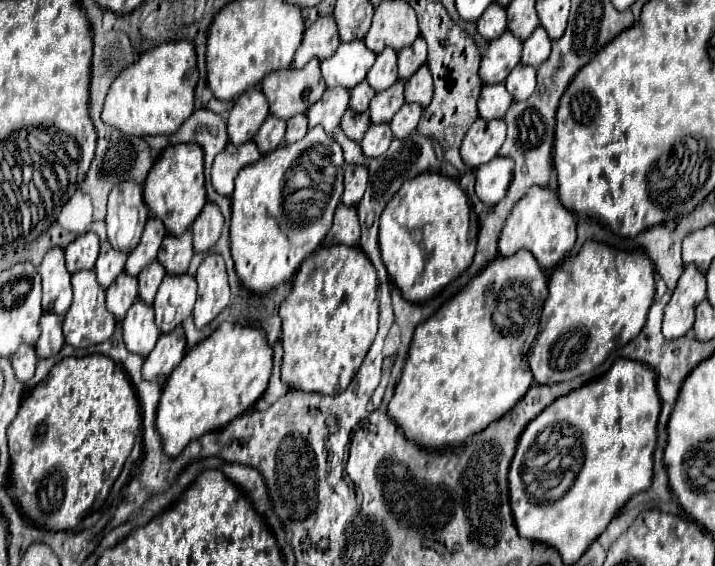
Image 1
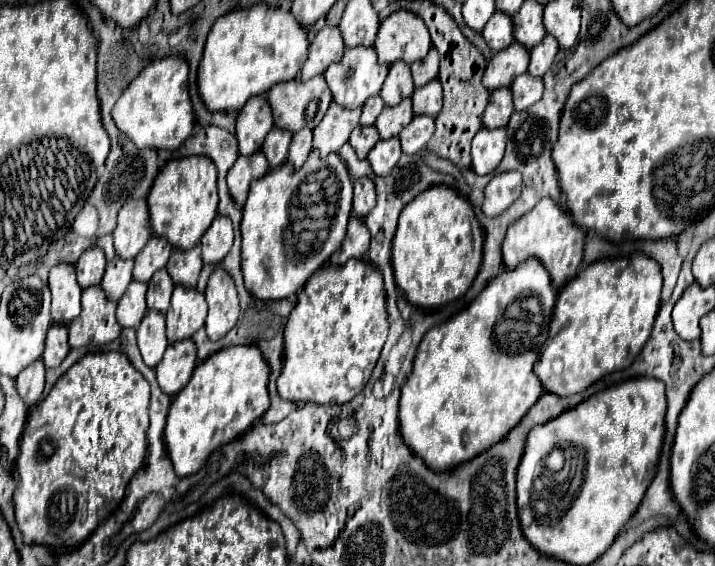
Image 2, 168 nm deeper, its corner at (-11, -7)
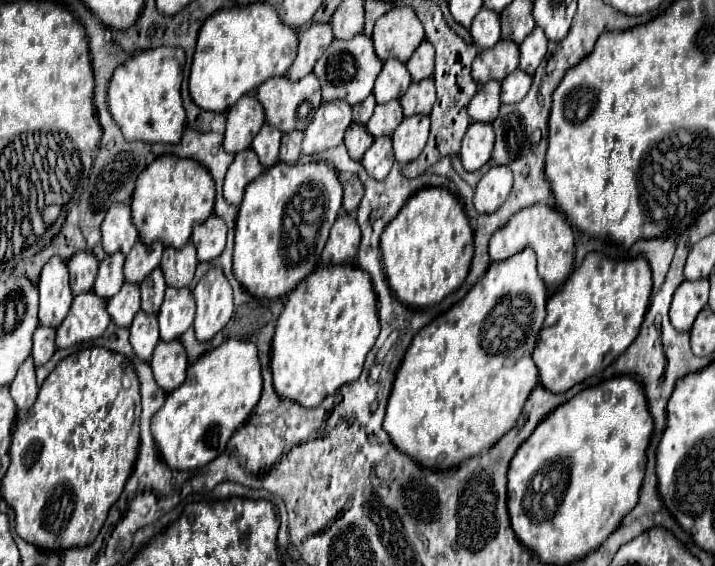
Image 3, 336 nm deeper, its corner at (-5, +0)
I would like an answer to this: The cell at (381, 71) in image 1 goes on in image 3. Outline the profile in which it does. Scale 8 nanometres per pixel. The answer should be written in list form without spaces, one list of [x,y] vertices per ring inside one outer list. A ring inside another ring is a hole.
[[[388,59],[376,79],[372,93],[378,103],[388,103],[390,99],[400,99],[410,83],[412,79],[406,65],[398,59]]]

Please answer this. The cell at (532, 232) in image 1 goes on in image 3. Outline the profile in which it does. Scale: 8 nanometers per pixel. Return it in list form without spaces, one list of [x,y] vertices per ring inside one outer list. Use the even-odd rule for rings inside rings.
[[[544,203],[518,211],[518,215],[512,215],[510,221],[492,235],[490,259],[504,261],[506,257],[512,257],[514,253],[518,253],[524,247],[532,247],[536,251],[538,273],[546,285],[562,285],[568,279],[568,275],[572,273],[574,233],[572,233],[570,223],[566,221],[566,215],[562,215],[562,211],[552,209],[550,205],[544,205]]]

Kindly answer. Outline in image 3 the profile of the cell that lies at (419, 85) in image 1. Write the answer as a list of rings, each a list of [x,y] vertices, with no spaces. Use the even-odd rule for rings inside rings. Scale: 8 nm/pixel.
[[[432,77],[424,79],[420,83],[412,83],[408,87],[408,91],[400,97],[404,117],[416,115],[416,113],[428,115],[432,111],[434,101],[436,101],[436,95],[434,95],[434,79]]]

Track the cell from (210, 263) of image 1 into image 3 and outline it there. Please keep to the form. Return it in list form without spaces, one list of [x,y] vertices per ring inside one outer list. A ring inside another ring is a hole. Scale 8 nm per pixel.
[[[218,267],[208,269],[208,273],[194,287],[194,299],[196,299],[196,319],[194,319],[196,339],[208,341],[220,329],[224,329],[234,311],[232,287],[224,277],[222,269]]]

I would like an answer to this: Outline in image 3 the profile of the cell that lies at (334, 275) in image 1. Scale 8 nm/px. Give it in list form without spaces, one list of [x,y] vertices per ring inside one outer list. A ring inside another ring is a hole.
[[[356,263],[322,265],[288,295],[272,339],[272,379],[280,397],[318,407],[328,395],[360,377],[366,353],[380,331],[370,275]]]

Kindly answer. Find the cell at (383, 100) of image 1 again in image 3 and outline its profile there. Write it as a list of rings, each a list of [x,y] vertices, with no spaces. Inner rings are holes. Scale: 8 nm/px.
[[[392,99],[392,101],[384,103],[384,105],[376,105],[374,115],[366,123],[366,129],[370,129],[370,133],[374,137],[392,135],[394,127],[398,127],[398,123],[402,123],[402,119],[404,119],[404,115],[402,115],[400,101]]]

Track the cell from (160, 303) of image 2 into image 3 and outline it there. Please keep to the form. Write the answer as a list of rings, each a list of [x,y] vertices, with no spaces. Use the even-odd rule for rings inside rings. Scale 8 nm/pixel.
[[[156,267],[142,283],[140,283],[140,291],[142,291],[142,311],[146,313],[158,313],[162,301],[164,301],[164,275],[162,269]]]

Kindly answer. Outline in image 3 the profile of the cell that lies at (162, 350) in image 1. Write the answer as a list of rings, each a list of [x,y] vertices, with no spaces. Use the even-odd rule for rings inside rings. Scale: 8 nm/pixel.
[[[178,339],[160,341],[154,349],[150,365],[154,371],[156,383],[168,393],[184,383],[188,357],[186,357],[186,351]]]

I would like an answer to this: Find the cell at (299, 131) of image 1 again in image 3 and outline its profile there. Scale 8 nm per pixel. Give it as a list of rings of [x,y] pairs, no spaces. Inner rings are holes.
[[[288,131],[282,135],[282,147],[280,147],[280,161],[296,163],[302,149],[304,131]]]

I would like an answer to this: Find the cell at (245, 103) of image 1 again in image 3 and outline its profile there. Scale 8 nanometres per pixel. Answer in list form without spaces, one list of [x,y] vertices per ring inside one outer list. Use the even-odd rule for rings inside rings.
[[[246,93],[228,111],[228,125],[224,135],[226,153],[246,151],[264,123],[264,109],[254,93]]]

